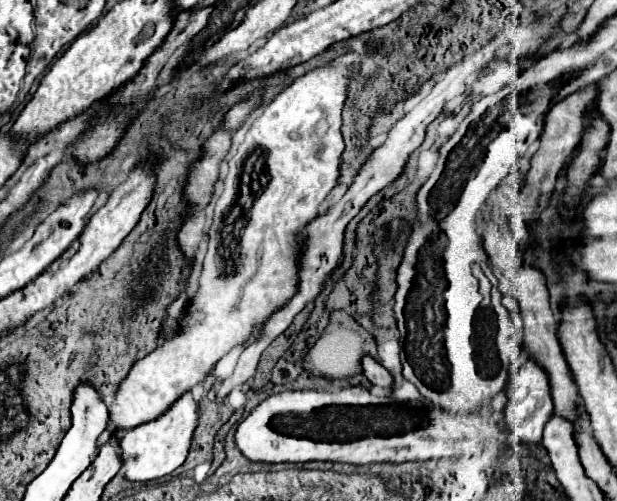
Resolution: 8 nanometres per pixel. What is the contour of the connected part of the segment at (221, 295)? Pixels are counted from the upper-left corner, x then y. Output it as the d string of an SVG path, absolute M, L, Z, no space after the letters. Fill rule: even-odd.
M370 43L370 47L362 53L352 51L350 55L342 55L338 57L334 63L330 63L328 67L318 67L302 77L298 77L290 87L286 87L250 125L250 129L246 131L242 143L236 149L236 155L228 161L228 173L222 179L222 191L218 193L218 199L214 201L214 219L210 219L210 235L208 235L208 243L206 243L206 255L202 259L202 269L200 269L200 277L196 281L196 291L194 295L194 307L190 307L190 315L186 315L186 327L182 327L182 331L178 331L178 335L170 335L170 339L160 339L158 347L148 353L146 357L138 359L132 369L128 371L128 375L120 381L118 389L116 389L116 397L114 403L110 405L110 421L108 421L108 437L110 435L122 435L128 429L138 427L140 423L150 423L150 419L158 419L158 415L162 415L162 411L166 411L166 407L170 407L170 403L176 403L176 399L180 395L184 395L186 391L192 391L194 385L198 385L200 381L206 379L206 375L212 371L212 367L224 357L228 355L236 345L248 345L250 341L256 339L256 335L260 333L260 329L266 325L266 319L270 319L270 315L274 315L274 311L278 311L278 307L284 307L292 297L294 291L298 289L298 251L302 251L302 227L306 227L306 223L312 223L320 213L318 207L320 203L328 197L328 193L336 187L338 177L340 177L340 155L344 151L344 141L342 141L342 133L340 133L340 125L342 125L342 117L340 111L344 107L346 101L346 89L348 89L348 75L354 71L354 67L360 65L362 59L366 59L372 51L374 51L374 43ZM254 151L260 151L260 155L256 159L250 161L250 155Z

